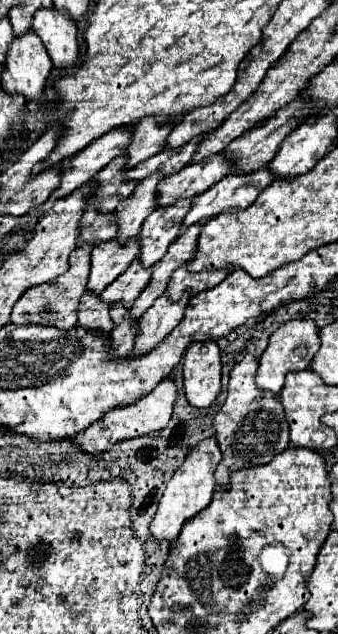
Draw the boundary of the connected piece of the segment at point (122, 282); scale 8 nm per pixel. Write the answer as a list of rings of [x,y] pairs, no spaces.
[[[135,258],[133,264],[113,284],[109,284],[99,294],[99,300],[105,304],[119,304],[121,302],[127,310],[131,310],[131,304],[143,292],[143,288],[147,286],[149,280],[151,280],[151,270],[143,268],[139,264],[139,258]]]

